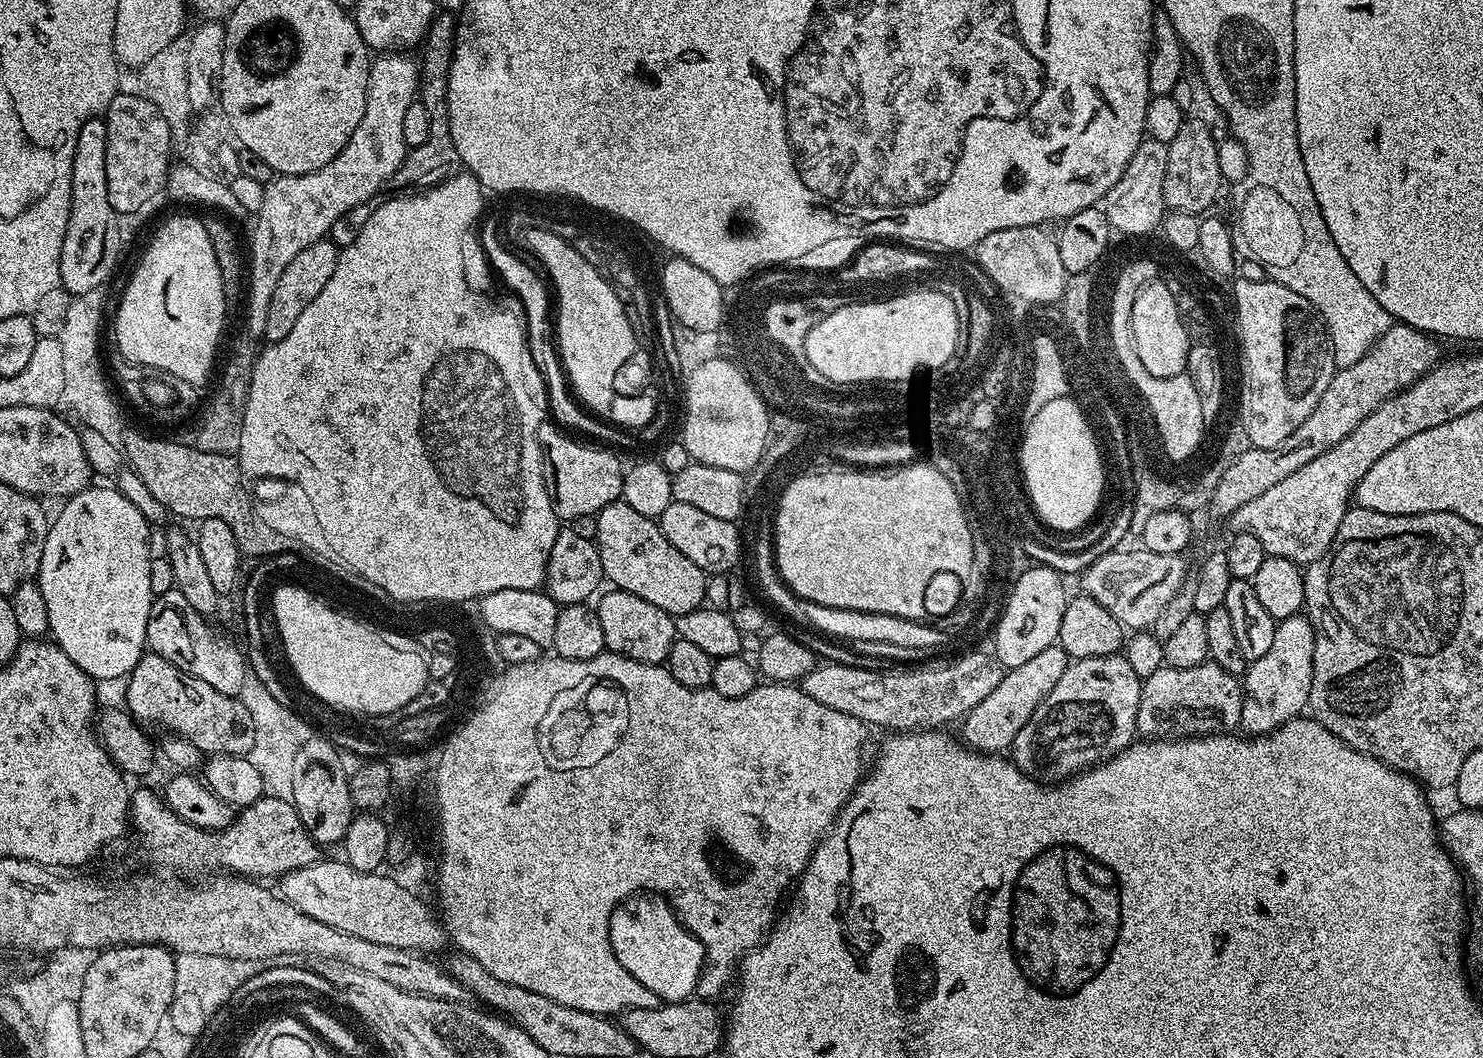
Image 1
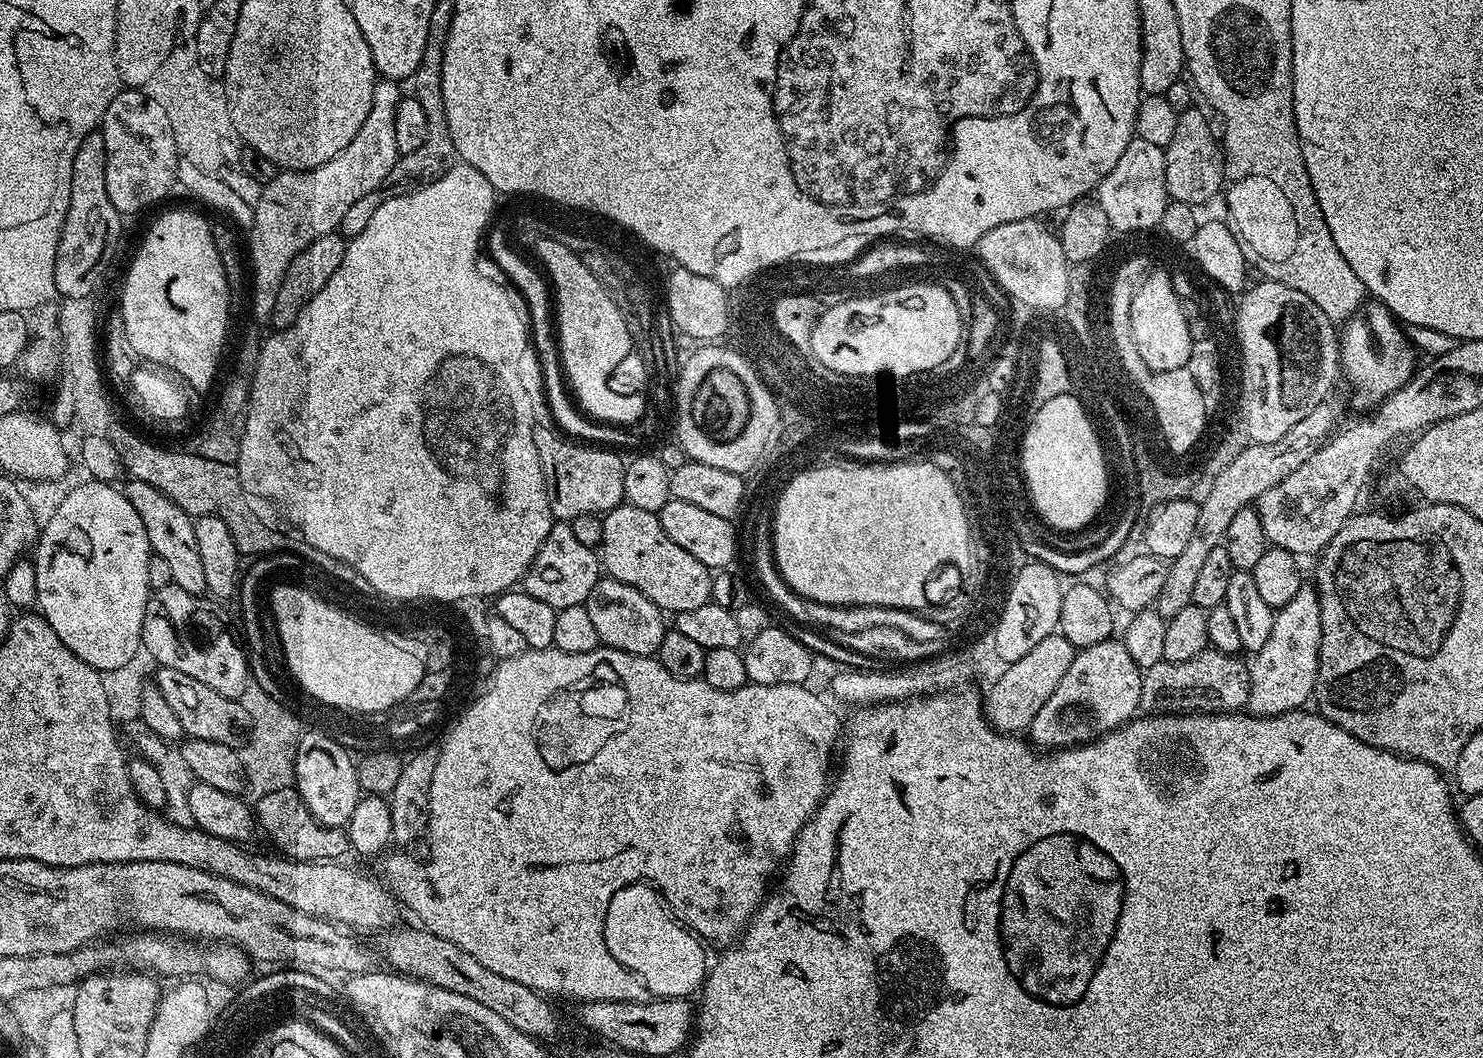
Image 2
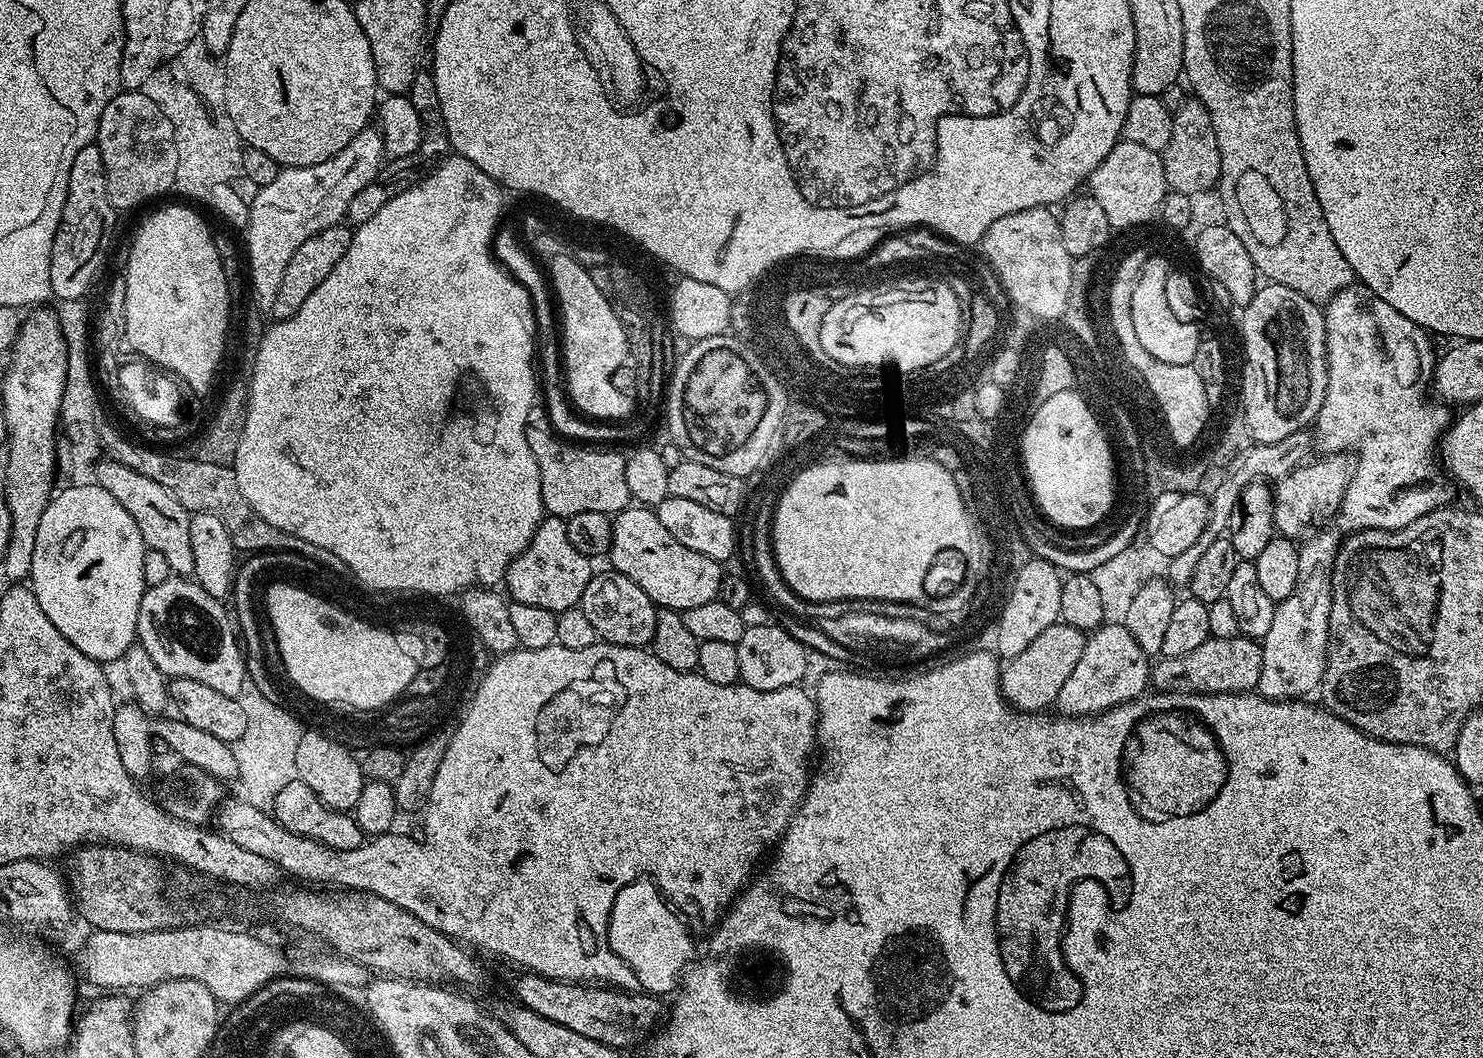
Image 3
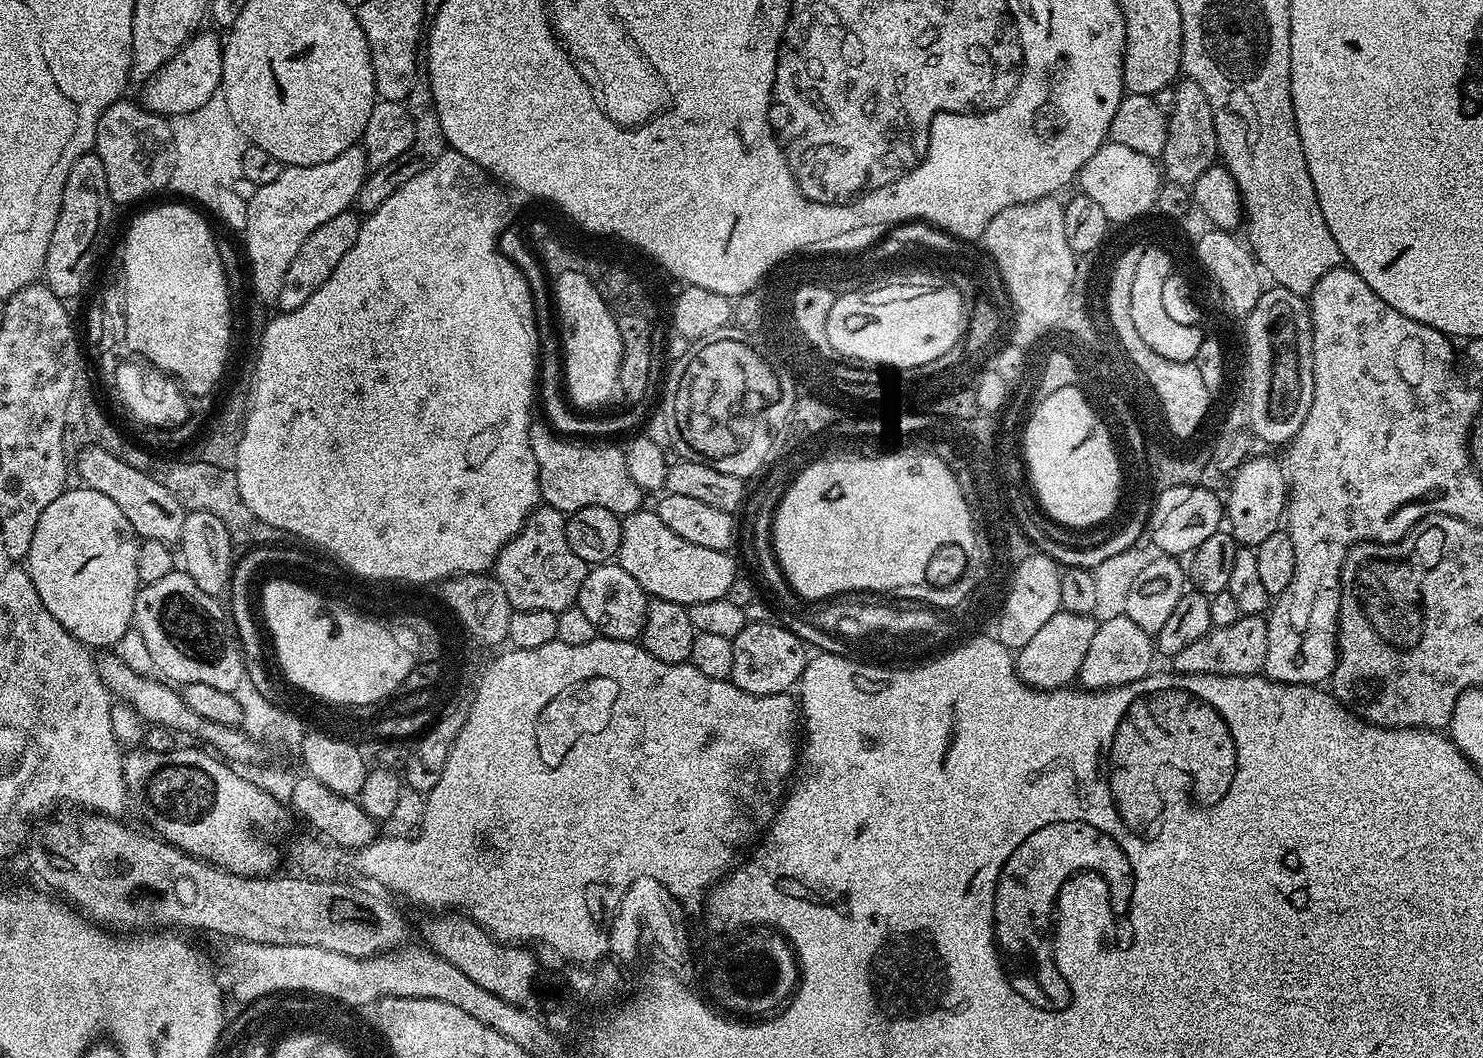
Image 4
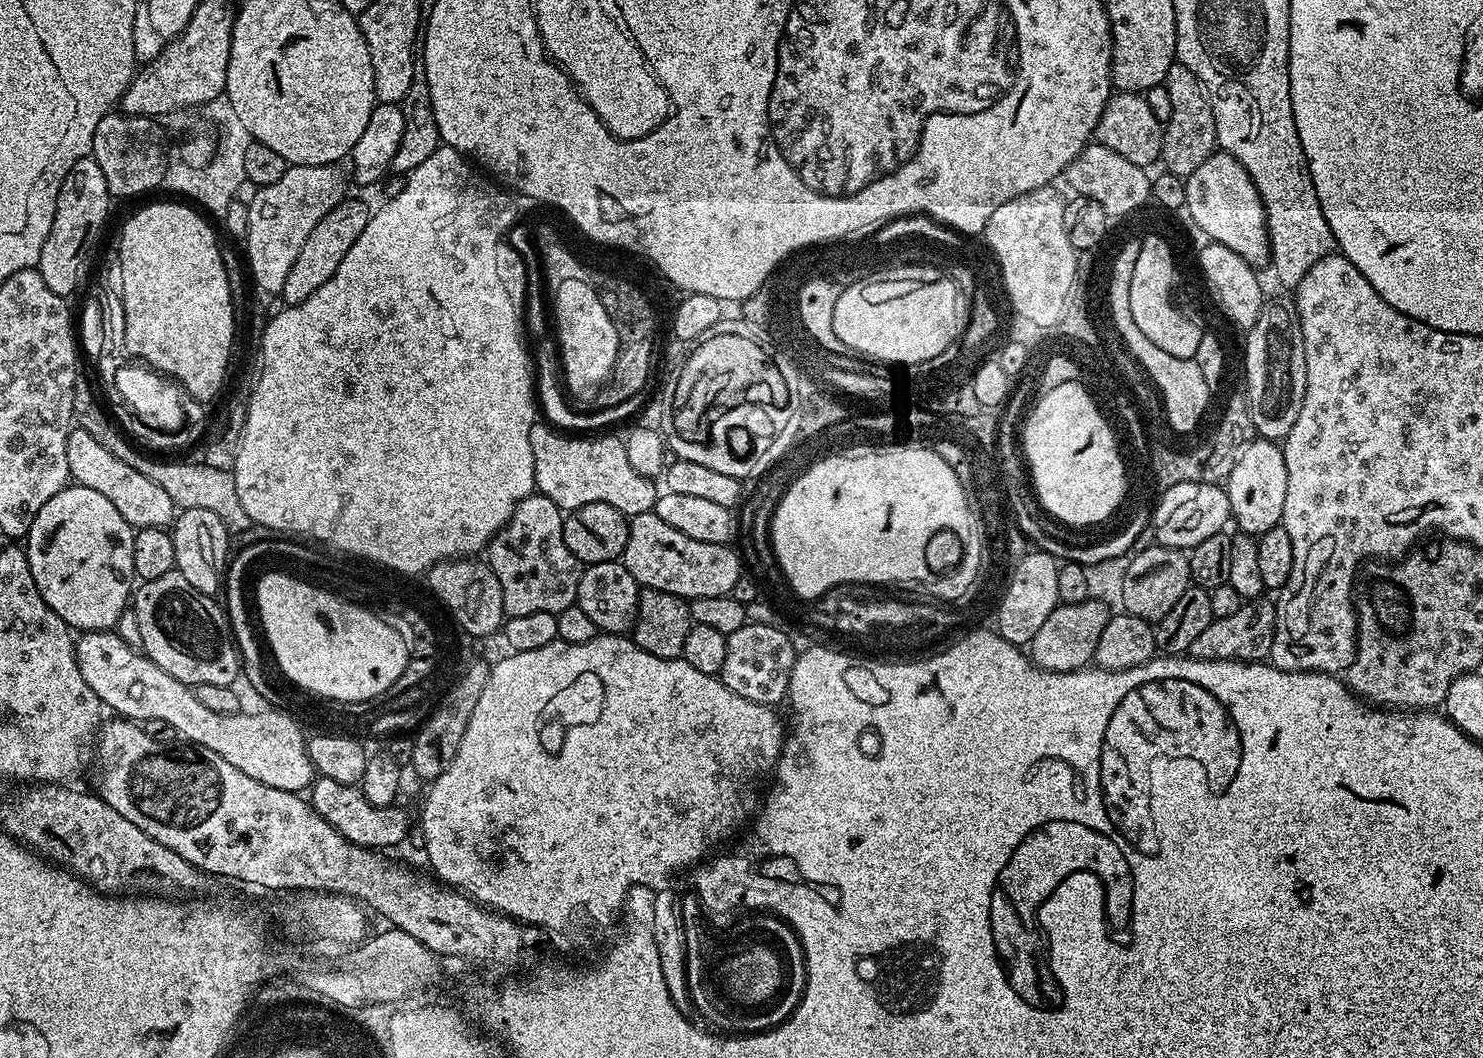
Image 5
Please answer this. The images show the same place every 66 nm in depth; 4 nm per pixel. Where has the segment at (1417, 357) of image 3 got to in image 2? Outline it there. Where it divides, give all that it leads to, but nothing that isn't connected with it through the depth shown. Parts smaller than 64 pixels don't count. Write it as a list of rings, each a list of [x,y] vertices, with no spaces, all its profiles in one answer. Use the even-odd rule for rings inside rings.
[[[1379,302],[1365,303],[1360,311],[1343,321],[1338,332],[1338,368],[1352,387],[1354,407],[1375,409],[1417,371],[1416,352],[1403,330],[1401,321]],[[1302,586],[1286,606],[1273,615],[1270,638],[1262,650],[1258,650],[1248,664],[1250,694],[1246,705],[1253,716],[1277,716],[1283,712],[1295,712],[1309,703],[1316,691],[1316,675],[1320,665],[1322,642],[1322,618],[1320,598],[1312,586]]]

